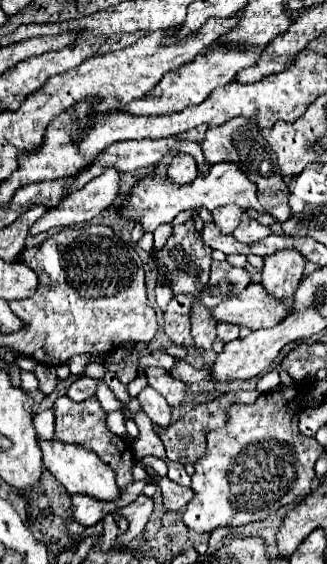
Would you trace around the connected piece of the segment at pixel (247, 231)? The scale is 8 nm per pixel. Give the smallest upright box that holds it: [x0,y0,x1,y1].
[232,214,272,244]

